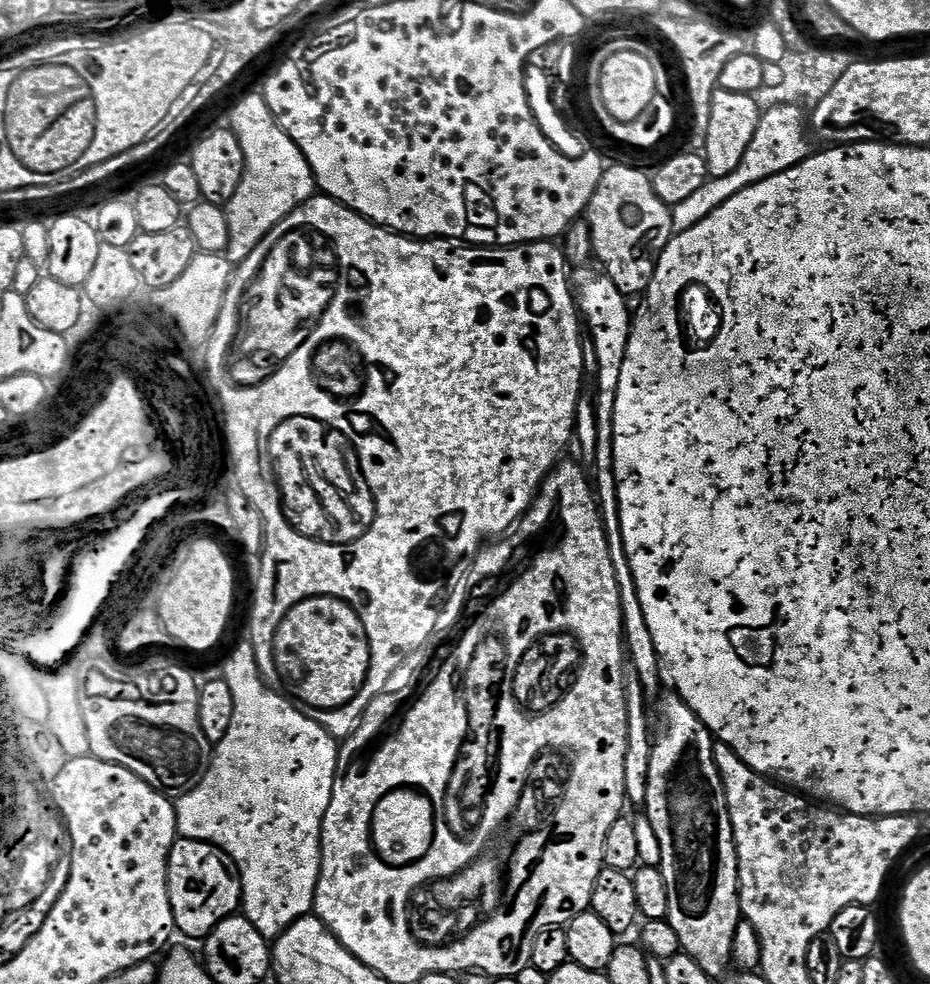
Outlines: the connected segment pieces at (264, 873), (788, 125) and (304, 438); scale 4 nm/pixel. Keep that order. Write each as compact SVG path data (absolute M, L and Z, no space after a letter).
M244 642L229 654L228 661L224 664L222 678L228 683L230 694L234 696L234 716L230 721L230 730L226 730L226 738L222 738L222 742L215 745L212 762L208 765L203 778L175 801L176 831L185 840L205 840L208 844L218 846L235 862L236 868L240 872L240 881L244 891L242 914L252 923L254 930L258 930L258 934L262 934L269 942L272 942L276 937L281 936L291 924L298 922L303 916L307 916L313 911L316 902L316 887L320 877L322 822L326 818L326 806L330 806L340 750L337 737L327 732L316 720L311 720L287 695L281 694L275 687L270 686L269 681L261 676L260 667L256 661L256 650L251 643Z
M776 104L772 109L765 111L760 117L758 128L754 131L754 138L750 141L743 154L740 163L735 167L732 174L726 177L718 177L704 183L702 190L690 194L686 202L678 202L672 208L672 231L673 233L690 230L690 226L698 226L702 218L714 214L722 202L730 202L734 194L762 182L766 178L774 178L774 174L782 174L794 166L798 166L803 160L812 155L813 145L808 145L810 140L810 124L803 112L796 104Z
M295 416L277 426L268 436L268 442L270 442L271 450L277 452L277 455L282 456L286 451L292 451L295 456L298 456L304 468L307 484L316 491L321 509L335 527L346 534L347 539L356 539L368 532L369 526L373 524L376 517L376 497L365 480L365 471L360 464L356 448L344 434L321 419Z

